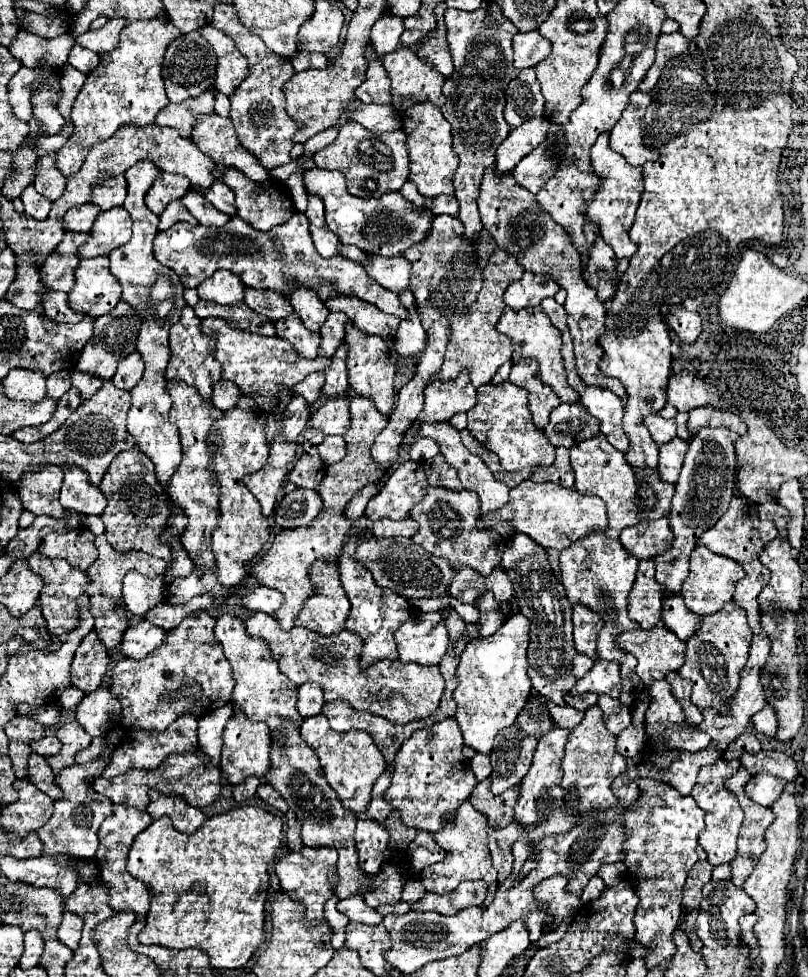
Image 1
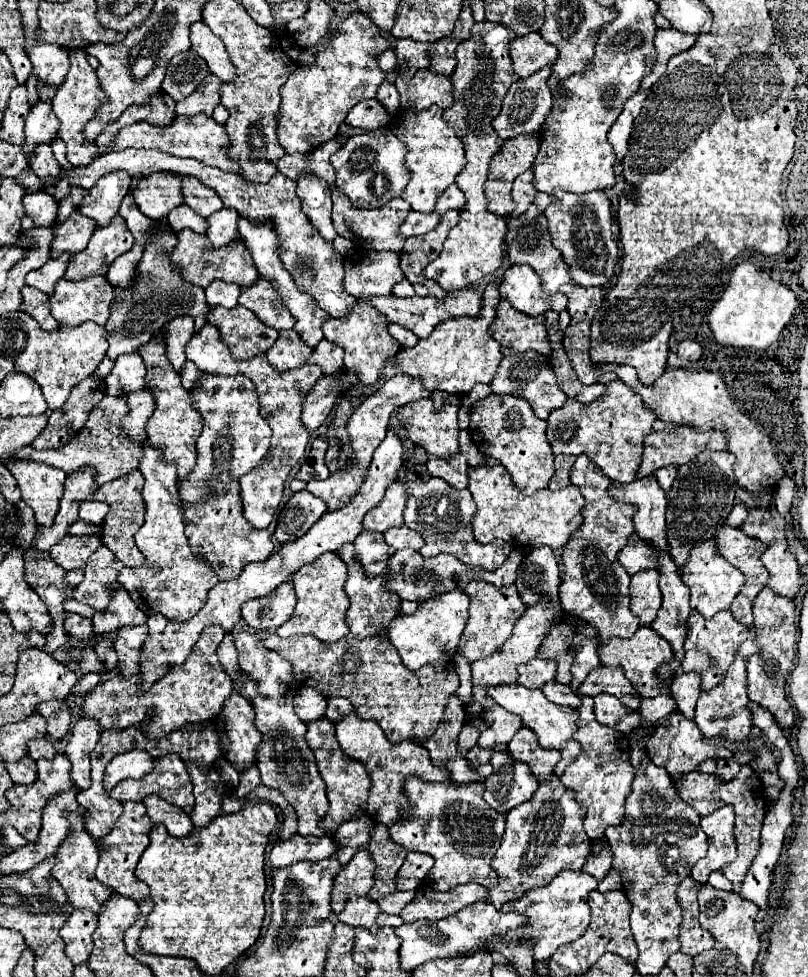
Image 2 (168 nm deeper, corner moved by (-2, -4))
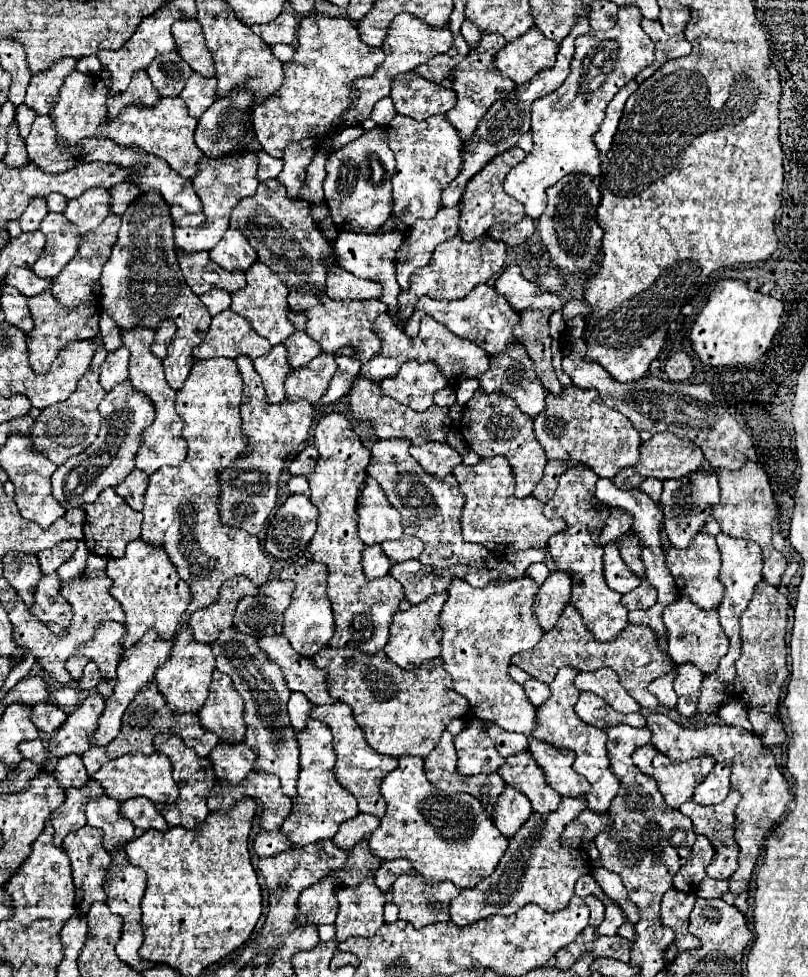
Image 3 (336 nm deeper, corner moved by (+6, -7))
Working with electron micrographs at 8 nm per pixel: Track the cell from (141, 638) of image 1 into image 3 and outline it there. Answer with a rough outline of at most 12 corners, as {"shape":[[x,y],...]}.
{"shape":[[100,622],[96,638],[68,660],[81,678],[89,660],[98,662],[100,694],[108,698],[118,682],[124,624]]}

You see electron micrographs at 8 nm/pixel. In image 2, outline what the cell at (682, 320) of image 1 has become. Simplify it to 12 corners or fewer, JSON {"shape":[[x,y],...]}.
{"shape":[[684,339],[678,355],[688,361],[702,357],[702,347],[696,341]]}

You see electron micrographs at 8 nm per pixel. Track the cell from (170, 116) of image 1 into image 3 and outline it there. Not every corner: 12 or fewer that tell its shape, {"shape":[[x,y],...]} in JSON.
{"shape":[[190,76],[180,98],[200,118],[216,100],[216,78]]}

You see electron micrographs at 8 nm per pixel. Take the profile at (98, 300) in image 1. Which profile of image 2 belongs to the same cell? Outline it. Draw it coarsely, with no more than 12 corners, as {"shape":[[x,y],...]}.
{"shape":[[106,277],[60,279],[50,313],[60,327],[104,325],[114,287]]}

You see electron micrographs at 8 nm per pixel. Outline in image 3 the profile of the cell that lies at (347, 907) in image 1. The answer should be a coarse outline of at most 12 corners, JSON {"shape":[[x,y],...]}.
{"shape":[[374,882],[336,890],[336,938],[372,938],[386,896]]}

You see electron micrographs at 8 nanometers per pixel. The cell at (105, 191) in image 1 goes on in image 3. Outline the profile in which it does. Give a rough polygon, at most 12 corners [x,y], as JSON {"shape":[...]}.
{"shape":[[110,190],[68,200],[64,216],[88,234],[110,214]]}

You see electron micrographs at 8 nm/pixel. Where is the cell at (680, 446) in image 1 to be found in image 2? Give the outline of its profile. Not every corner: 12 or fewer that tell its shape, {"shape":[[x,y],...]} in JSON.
{"shape":[[662,467],[656,479],[664,491],[668,491],[676,479],[676,467]]}

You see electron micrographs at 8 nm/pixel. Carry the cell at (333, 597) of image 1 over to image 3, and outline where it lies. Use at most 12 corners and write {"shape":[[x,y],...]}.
{"shape":[[284,564],[296,584],[282,634],[304,656],[334,634],[328,568]]}

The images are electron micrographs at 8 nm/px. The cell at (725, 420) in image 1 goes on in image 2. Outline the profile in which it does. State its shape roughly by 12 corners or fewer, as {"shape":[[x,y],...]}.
{"shape":[[720,431],[650,433],[636,479],[680,467],[704,449],[726,449]]}

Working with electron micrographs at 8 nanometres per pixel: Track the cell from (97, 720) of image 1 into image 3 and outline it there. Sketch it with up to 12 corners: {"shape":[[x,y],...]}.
{"shape":[[80,756],[58,758],[54,776],[62,788],[88,782]]}

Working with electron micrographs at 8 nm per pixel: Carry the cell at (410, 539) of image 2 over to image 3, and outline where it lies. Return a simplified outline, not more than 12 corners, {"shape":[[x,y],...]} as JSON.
{"shape":[[414,536],[380,546],[392,562],[418,558],[424,548]]}

